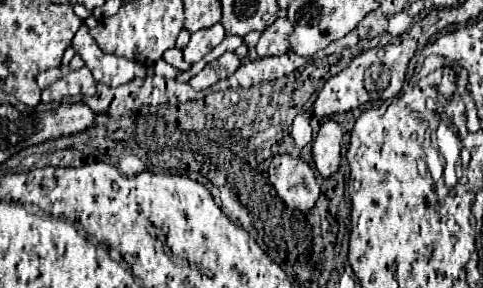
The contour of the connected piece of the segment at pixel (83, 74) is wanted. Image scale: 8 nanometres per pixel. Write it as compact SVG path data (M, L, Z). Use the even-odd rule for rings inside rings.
M79 68L79 70L73 70L69 76L63 76L65 78L65 86L67 86L67 94L75 96L75 94L83 94L83 96L95 96L95 80L91 76L91 70L89 68Z

